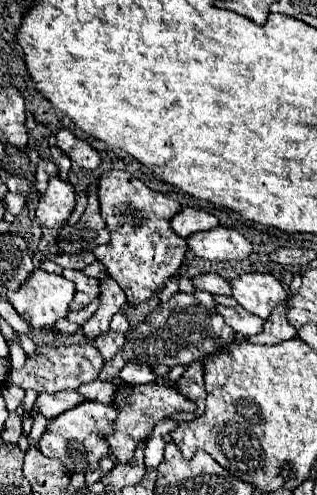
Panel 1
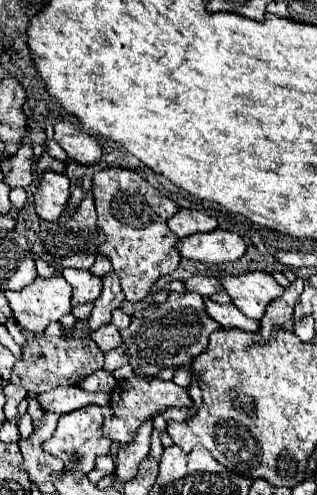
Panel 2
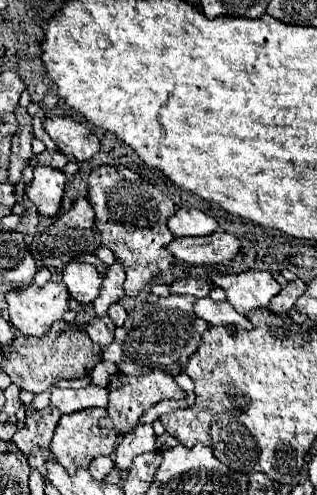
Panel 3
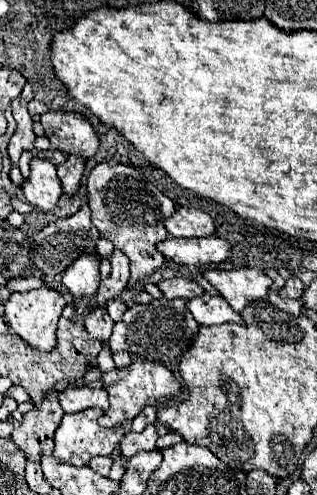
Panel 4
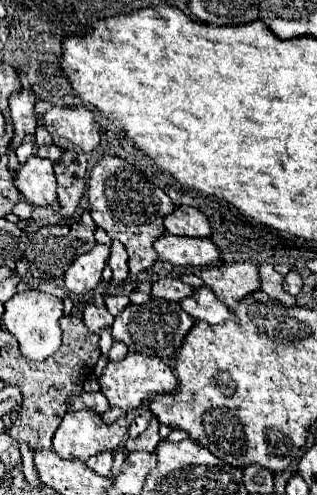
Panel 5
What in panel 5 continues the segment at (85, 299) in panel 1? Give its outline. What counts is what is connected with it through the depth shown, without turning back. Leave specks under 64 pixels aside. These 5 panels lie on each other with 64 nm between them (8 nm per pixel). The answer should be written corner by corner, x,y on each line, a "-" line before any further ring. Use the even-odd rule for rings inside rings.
96,244
90,252
78,256
64,274
66,288
74,294
94,290
102,280
102,270
108,262
108,256
110,256
110,246
106,244

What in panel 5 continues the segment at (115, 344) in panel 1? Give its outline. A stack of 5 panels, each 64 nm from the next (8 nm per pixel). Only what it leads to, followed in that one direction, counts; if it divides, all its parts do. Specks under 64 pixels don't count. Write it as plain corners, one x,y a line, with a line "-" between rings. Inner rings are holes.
96,294
86,306
84,306
84,324
88,326
90,332
98,334
104,326
112,324
114,322
114,316
106,310
106,304
104,304
104,298
100,294

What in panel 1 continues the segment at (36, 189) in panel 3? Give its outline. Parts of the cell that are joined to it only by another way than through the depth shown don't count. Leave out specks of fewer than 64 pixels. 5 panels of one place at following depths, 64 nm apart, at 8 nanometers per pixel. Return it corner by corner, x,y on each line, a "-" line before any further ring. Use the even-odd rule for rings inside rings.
52,176
48,180
46,192
40,196
36,218
40,224
48,228
58,228
64,220
68,220
74,206
76,206
76,196
72,184
60,180
58,176

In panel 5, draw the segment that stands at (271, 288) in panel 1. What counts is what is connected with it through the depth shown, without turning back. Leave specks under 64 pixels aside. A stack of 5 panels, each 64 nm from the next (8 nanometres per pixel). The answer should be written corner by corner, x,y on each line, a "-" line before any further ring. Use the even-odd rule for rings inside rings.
250,262
222,264
206,270
200,268
194,270
194,274
202,278
204,284
216,294
216,298
228,308
234,308
246,294
260,288
258,266

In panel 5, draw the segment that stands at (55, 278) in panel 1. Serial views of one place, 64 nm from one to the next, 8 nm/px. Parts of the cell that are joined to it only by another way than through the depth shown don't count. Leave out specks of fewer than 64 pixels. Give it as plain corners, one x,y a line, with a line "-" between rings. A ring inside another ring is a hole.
26,290
14,294
6,304
4,304
4,314
2,314
2,326
18,340
22,356
28,360
46,360
52,356
60,344
62,344
62,330
60,330
60,318
64,316
62,312
62,300
44,294
40,290

